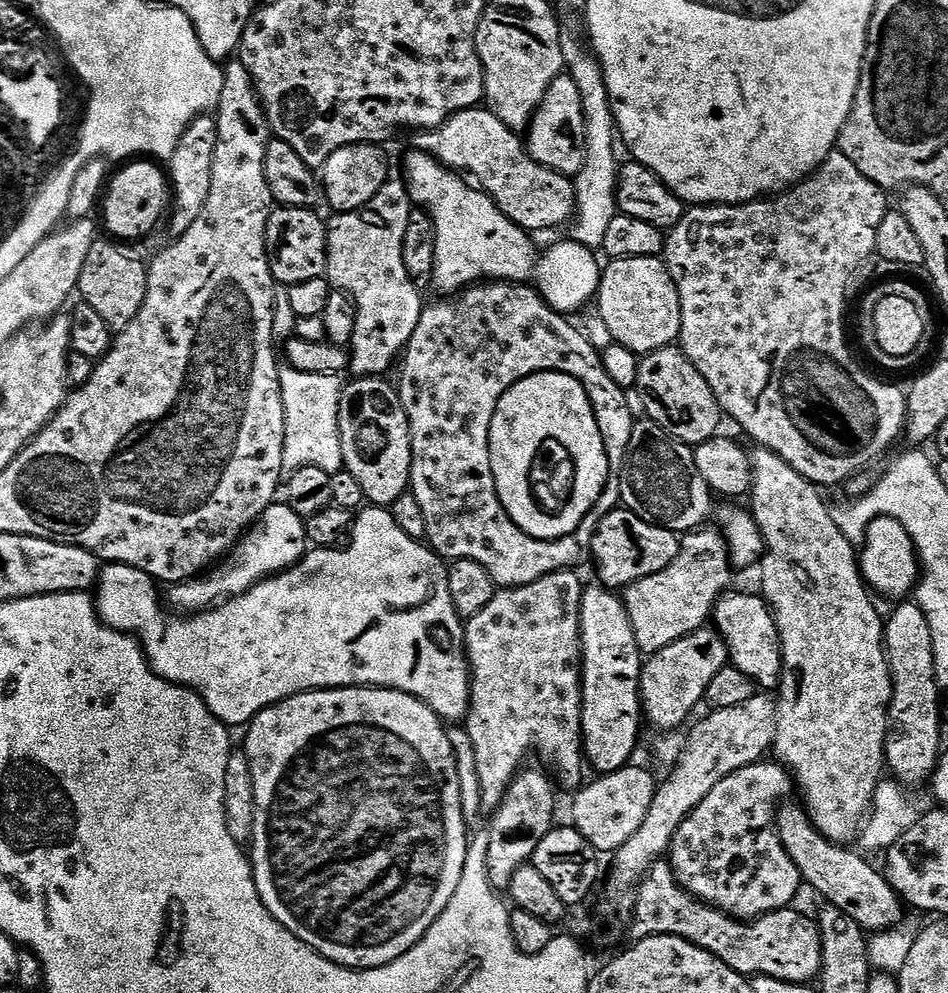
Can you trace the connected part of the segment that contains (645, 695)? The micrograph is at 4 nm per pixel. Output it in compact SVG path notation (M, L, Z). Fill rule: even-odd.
M705 626L691 632L686 638L651 653L644 660L640 675L640 702L643 715L661 733L680 730L688 719L693 719L692 711L705 703L704 695L718 670L729 667L728 647L723 636L715 627Z

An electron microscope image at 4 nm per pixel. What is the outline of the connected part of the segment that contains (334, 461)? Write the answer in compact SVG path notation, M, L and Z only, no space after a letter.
M284 366L279 372L279 384L286 414L286 442L283 450L285 471L293 472L304 466L318 466L330 474L343 471L340 404L344 384L341 377L306 374Z

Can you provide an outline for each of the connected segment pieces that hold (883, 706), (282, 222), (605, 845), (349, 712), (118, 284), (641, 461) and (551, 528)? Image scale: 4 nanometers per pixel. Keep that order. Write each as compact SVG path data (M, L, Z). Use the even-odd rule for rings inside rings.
M757 447L755 449L756 453L753 451L751 453L750 459L753 464L753 480L752 480L752 491L750 493L750 501L752 500L752 505L750 505L750 511L753 518L756 520L757 526L760 528L760 533L764 539L764 555L762 557L762 563L759 565L758 571L760 571L760 580L764 583L764 589L762 589L762 595L765 600L768 601L769 608L772 609L775 618L776 625L780 631L780 646L784 649L784 676L780 680L780 686L778 689L778 699L776 700L776 743L774 745L774 752L777 752L779 763L783 764L785 768L788 769L789 773L794 777L795 787L798 792L804 795L804 800L802 799L802 804L805 809L810 813L810 819L813 824L815 824L816 829L820 831L823 836L828 840L832 840L836 844L842 844L845 846L851 845L853 841L859 837L862 831L862 825L865 823L866 817L872 806L872 799L876 793L876 788L880 785L880 781L886 772L886 761L884 758L884 745L888 743L888 730L890 727L890 709L892 707L892 697L894 695L894 681L892 678L892 671L888 668L888 654L886 651L886 620L880 612L876 609L876 604L872 599L874 599L873 593L870 591L867 584L864 583L864 577L860 574L860 565L858 563L858 552L853 544L842 534L842 530L838 530L838 526L834 522L832 517L832 508L829 505L824 505L824 500L820 497L821 489L815 484L811 484L805 476L798 474L798 470L791 468L788 463L783 460L778 454L774 454L768 448Z
M273 207L266 226L266 254L270 262L270 274L277 285L310 282L310 278L327 273L328 230L318 213L311 208Z
M629 766L617 772L597 775L595 777L597 780L593 784L585 783L575 793L577 796L576 801L572 804L571 823L580 831L582 838L586 838L586 842L590 842L590 846L594 846L601 854L607 854L607 852L614 854L622 845L630 842L630 838L634 838L634 834L638 834L638 826L642 826L647 812L650 811L650 802L654 802L658 780L655 780L646 769L636 767Z
M353 686L318 688L315 692L300 692L286 698L259 712L247 725L246 732L248 737L242 751L250 762L256 803L250 859L258 894L266 910L270 910L274 919L290 930L290 934L306 942L306 946L344 968L381 968L405 956L421 938L431 933L434 921L448 911L448 903L458 890L458 882L462 882L462 870L470 855L470 825L463 818L458 766L445 721L416 696L393 688Z
M98 238L94 246L90 246L90 255L82 265L78 296L83 303L94 306L95 312L106 321L106 326L110 326L113 333L119 334L126 330L126 326L130 326L130 322L134 322L134 318L138 318L142 302L146 302L148 264L131 256L126 249L119 248L124 246L108 240Z
M641 419L630 438L630 450L620 479L620 504L651 524L687 534L707 521L704 519L712 512L712 500L714 493L706 486L702 474L698 474L695 451L666 434L654 421Z
M539 372L530 375L511 387L502 396L490 428L490 464L494 475L495 489L503 508L509 514L511 520L523 532L530 537L535 536L565 536L567 531L576 528L576 520L588 512L588 504L596 500L596 492L600 492L600 484L604 484L604 455L608 451L602 442L602 430L598 430L598 418L594 418L594 406L590 406L590 398L586 390L572 376L561 372ZM544 436L560 436L568 448L572 448L572 456L576 456L576 464L580 464L580 484L576 484L576 500L572 500L572 508L568 508L568 521L548 520L546 516L534 514L535 505L532 497L528 496L528 460L532 460L532 452L536 450L536 444Z

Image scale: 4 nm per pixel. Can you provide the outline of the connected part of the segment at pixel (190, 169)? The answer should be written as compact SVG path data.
M205 114L196 117L190 122L190 126L182 134L174 154L166 164L166 176L170 181L170 196L176 200L176 209L172 212L173 237L186 234L190 226L202 214L202 206L206 206L206 198L210 198L210 174L214 170L214 150L218 146L218 126L216 117Z

